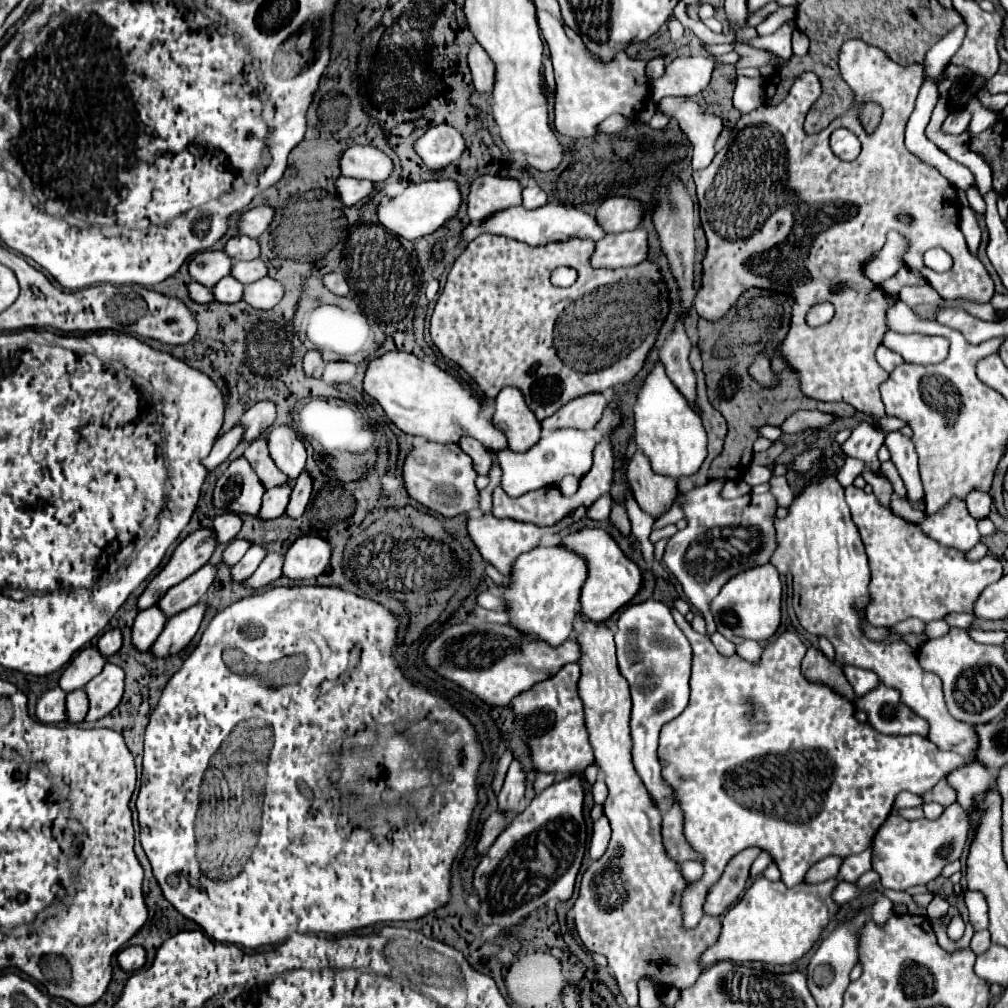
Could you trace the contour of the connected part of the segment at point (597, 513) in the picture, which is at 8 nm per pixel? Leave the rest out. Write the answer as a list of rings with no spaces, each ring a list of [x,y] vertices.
[[[606,493],[606,495],[602,495],[602,497],[588,509],[586,515],[588,515],[590,519],[608,519],[614,503],[616,503],[614,495],[612,495],[612,493]]]

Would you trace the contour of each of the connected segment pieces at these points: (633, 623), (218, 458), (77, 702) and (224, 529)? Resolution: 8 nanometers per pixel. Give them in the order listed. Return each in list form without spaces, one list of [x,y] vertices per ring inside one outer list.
[[[648,599],[638,605],[630,605],[618,619],[616,631],[616,649],[618,649],[618,667],[620,673],[628,679],[632,691],[632,757],[638,775],[642,777],[646,789],[656,801],[658,809],[664,813],[672,807],[672,791],[662,779],[662,765],[658,761],[658,733],[664,723],[678,717],[688,705],[688,681],[690,681],[690,663],[692,649],[684,633],[676,625],[668,605]]]
[[[236,425],[234,429],[230,429],[228,433],[224,433],[224,435],[216,441],[216,445],[214,445],[212,451],[210,451],[210,455],[202,461],[202,463],[208,467],[208,471],[216,469],[216,467],[238,447],[238,443],[242,441],[244,431],[246,431],[246,429],[244,429],[242,425]]]
[[[76,689],[68,693],[66,697],[66,709],[68,709],[68,719],[70,723],[80,723],[86,717],[88,711],[88,695],[84,689]]]
[[[222,513],[214,519],[214,525],[212,529],[216,531],[216,537],[218,537],[218,543],[226,543],[226,541],[232,541],[236,539],[238,531],[242,529],[242,517],[238,517],[236,513]]]

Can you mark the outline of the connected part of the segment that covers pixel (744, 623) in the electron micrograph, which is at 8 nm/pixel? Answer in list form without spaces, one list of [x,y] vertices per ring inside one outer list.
[[[772,565],[754,567],[752,571],[744,571],[732,577],[720,591],[720,595],[712,601],[712,613],[716,619],[716,629],[730,641],[768,641],[780,627],[780,609],[782,601],[782,583],[778,571]]]

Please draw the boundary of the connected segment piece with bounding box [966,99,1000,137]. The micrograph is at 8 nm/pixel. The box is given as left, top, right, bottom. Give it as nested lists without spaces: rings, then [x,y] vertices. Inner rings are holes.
[[[972,99],[966,107],[968,111],[972,111],[972,123],[970,123],[970,137],[976,137],[980,135],[984,129],[988,129],[990,125],[994,125],[1000,115],[998,113],[992,113],[992,111],[986,111],[982,107],[982,103],[978,99]]]

